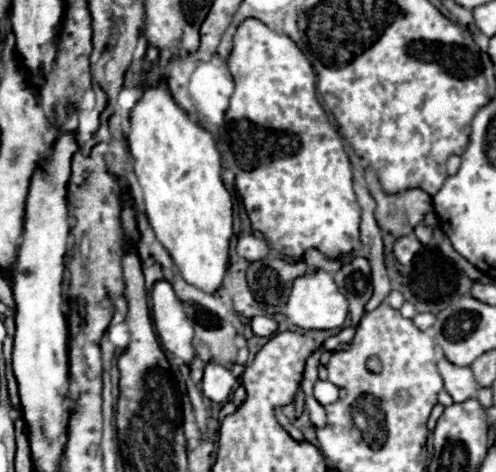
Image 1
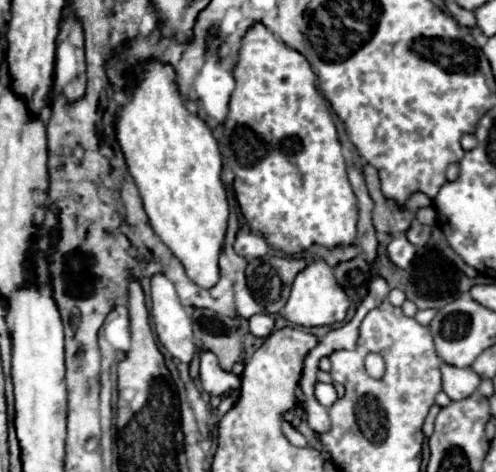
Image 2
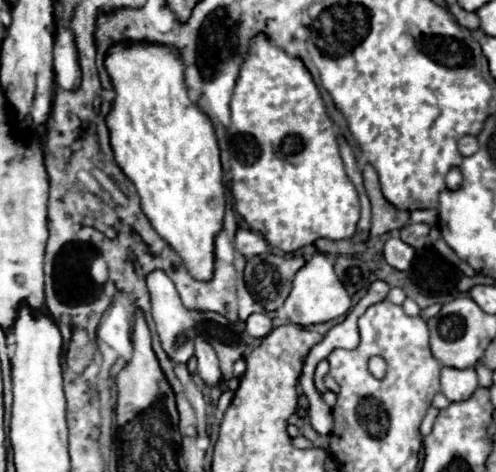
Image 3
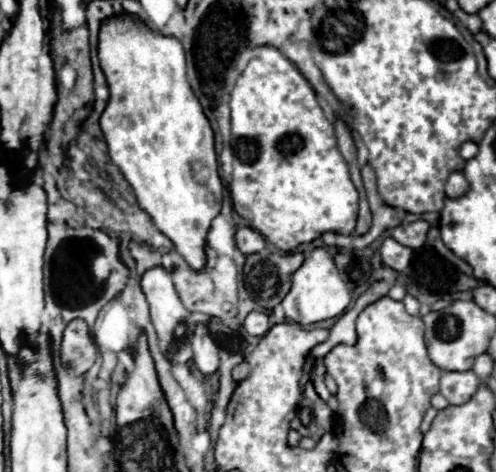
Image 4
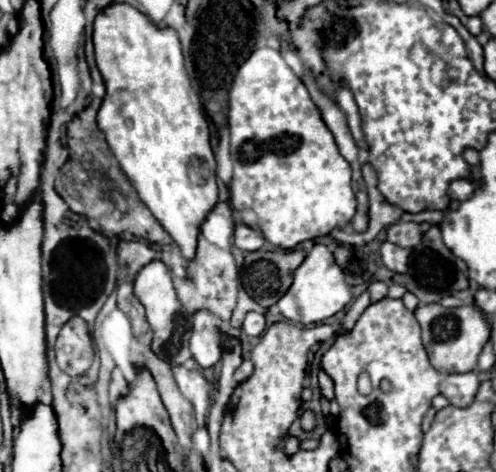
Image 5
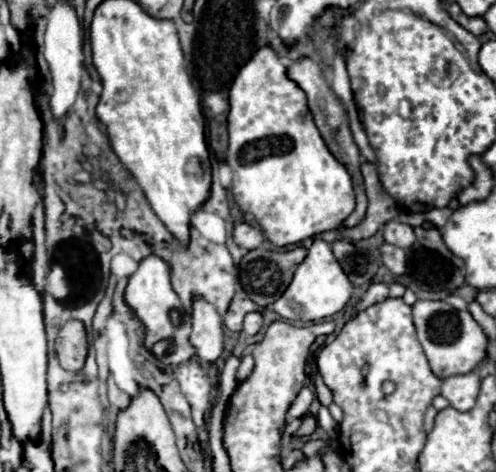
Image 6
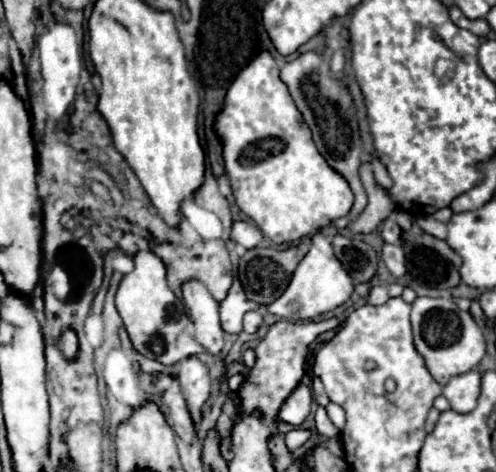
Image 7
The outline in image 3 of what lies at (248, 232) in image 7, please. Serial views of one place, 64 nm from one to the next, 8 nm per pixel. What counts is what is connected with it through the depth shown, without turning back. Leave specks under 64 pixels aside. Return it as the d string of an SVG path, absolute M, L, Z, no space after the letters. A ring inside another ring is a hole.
M240 228L236 232L236 250L240 254L244 254L246 258L252 258L252 256L258 256L258 254L266 252L268 244L258 232L248 230L248 228Z

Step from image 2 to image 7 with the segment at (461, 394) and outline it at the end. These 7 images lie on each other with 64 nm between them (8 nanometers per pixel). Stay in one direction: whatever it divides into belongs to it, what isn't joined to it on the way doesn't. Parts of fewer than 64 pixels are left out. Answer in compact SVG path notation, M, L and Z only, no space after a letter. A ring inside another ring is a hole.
M472 370L460 376L454 376L442 392L452 410L456 412L472 412L472 408L476 408L476 400L480 396L480 372Z

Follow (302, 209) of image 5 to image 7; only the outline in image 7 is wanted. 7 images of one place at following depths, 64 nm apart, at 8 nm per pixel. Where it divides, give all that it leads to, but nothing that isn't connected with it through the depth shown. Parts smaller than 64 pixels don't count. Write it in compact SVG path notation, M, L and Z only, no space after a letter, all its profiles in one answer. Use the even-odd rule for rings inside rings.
M260 52L232 82L226 92L222 110L218 110L218 114L214 116L212 128L222 144L226 176L230 178L238 208L246 216L250 216L272 242L296 242L322 230L334 218L346 216L350 212L354 196L348 182L340 174L336 174L316 150L312 132L302 120L302 114L296 110L286 84L280 82L278 66L268 52Z

